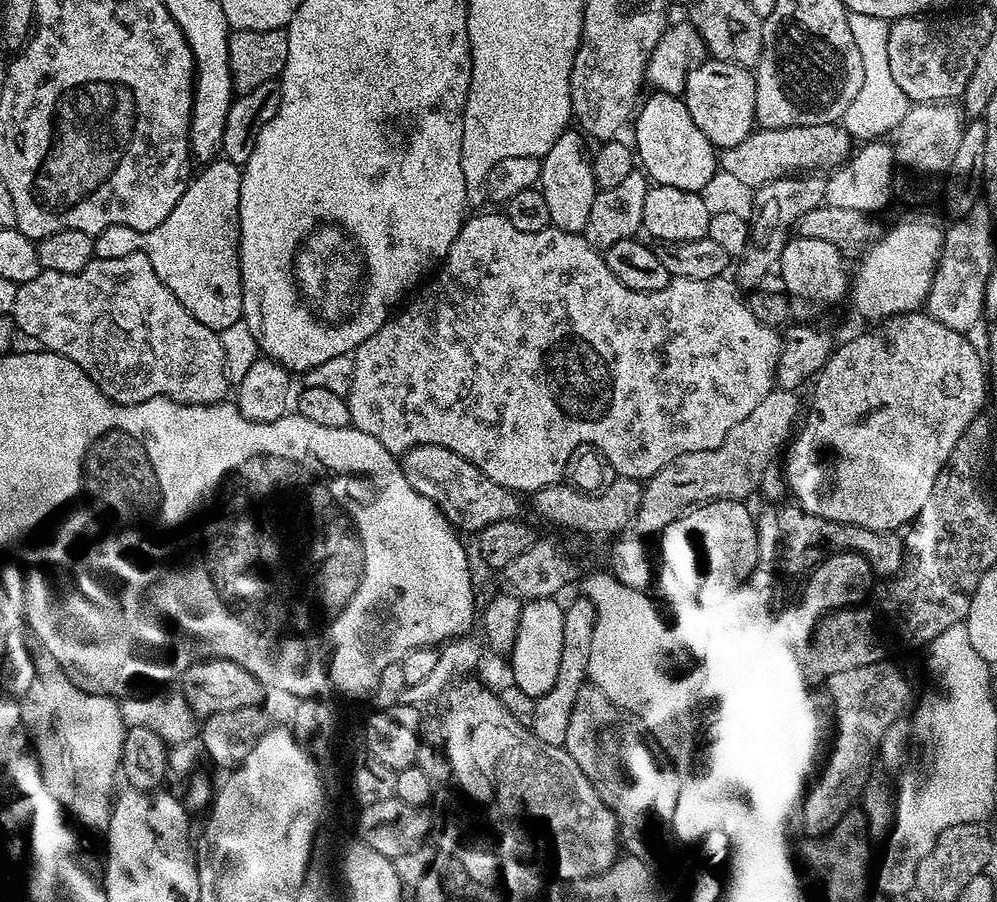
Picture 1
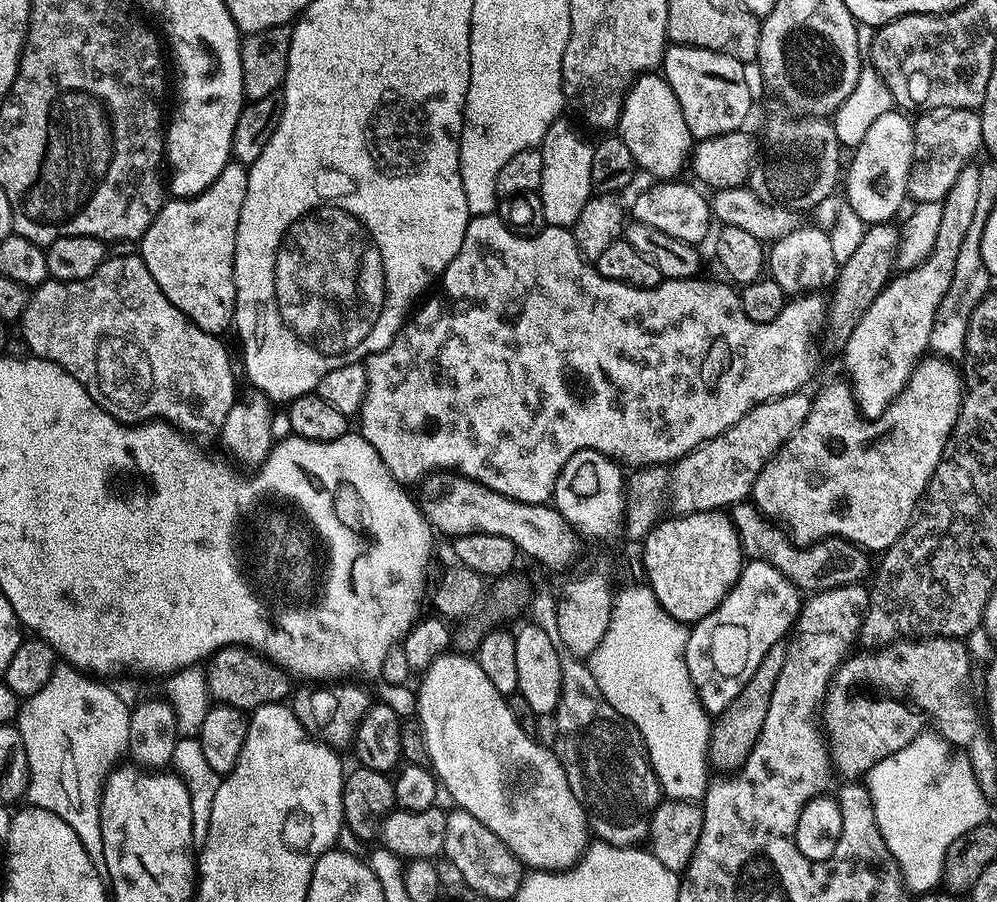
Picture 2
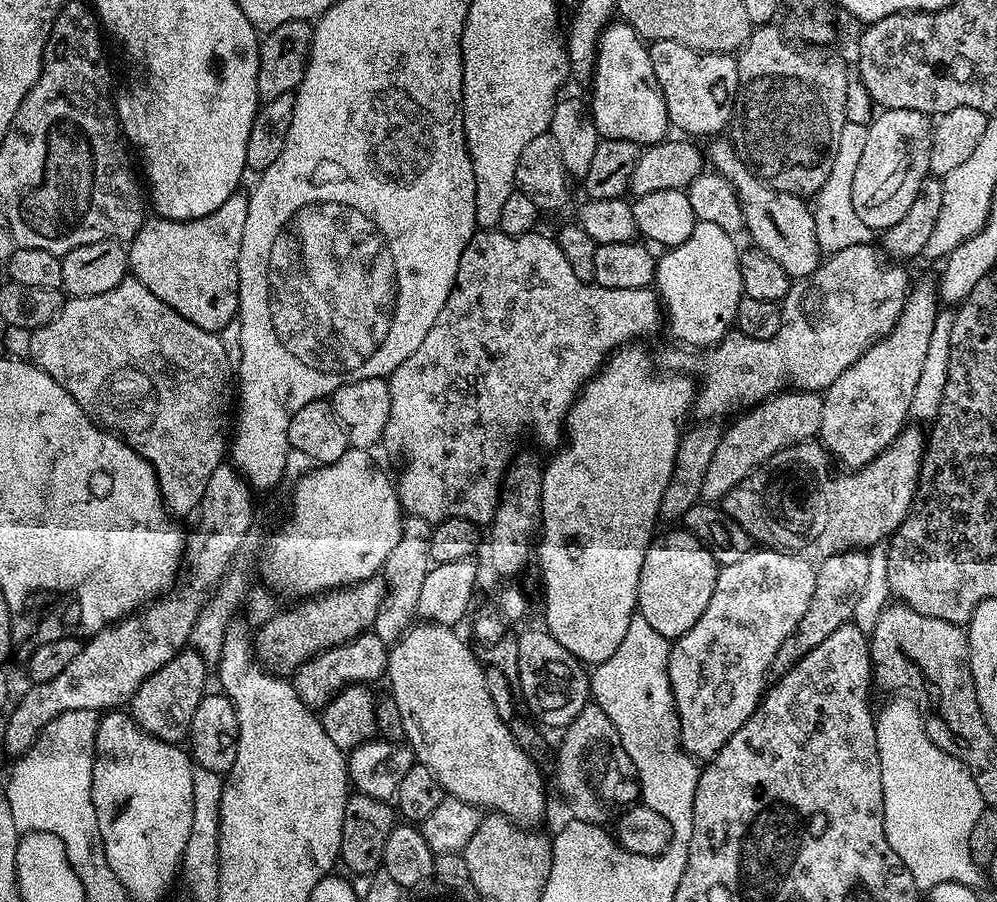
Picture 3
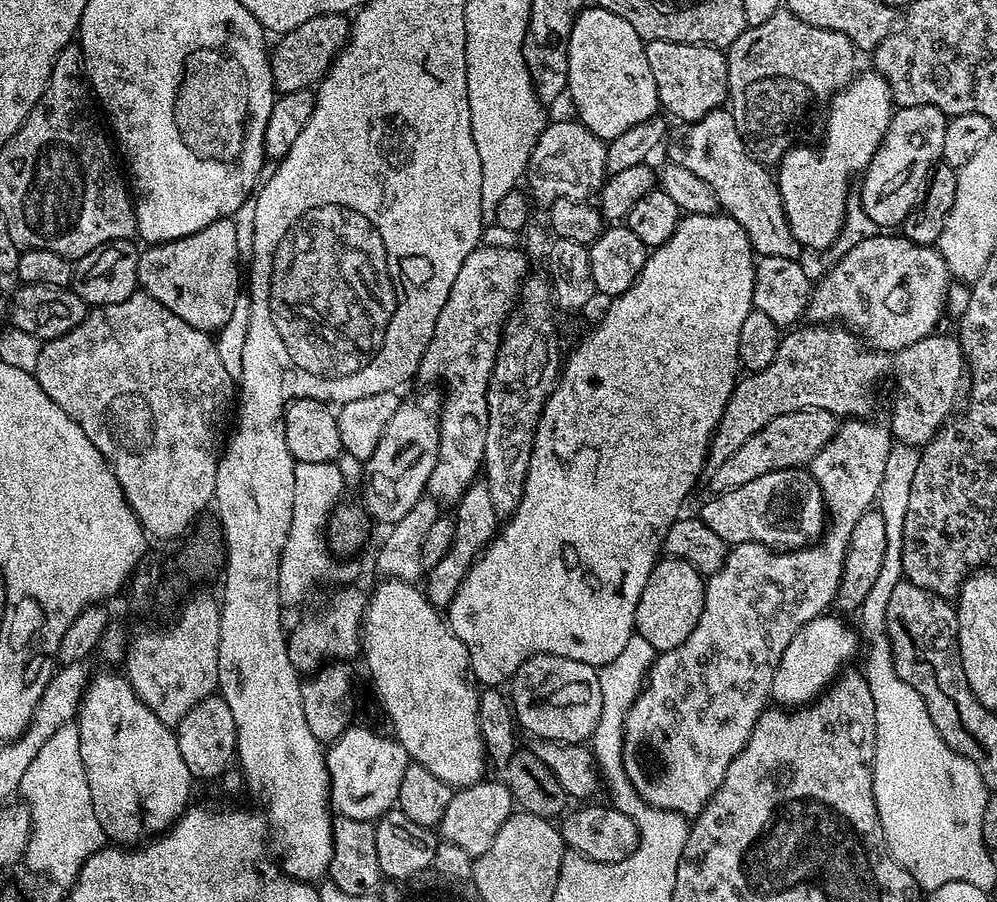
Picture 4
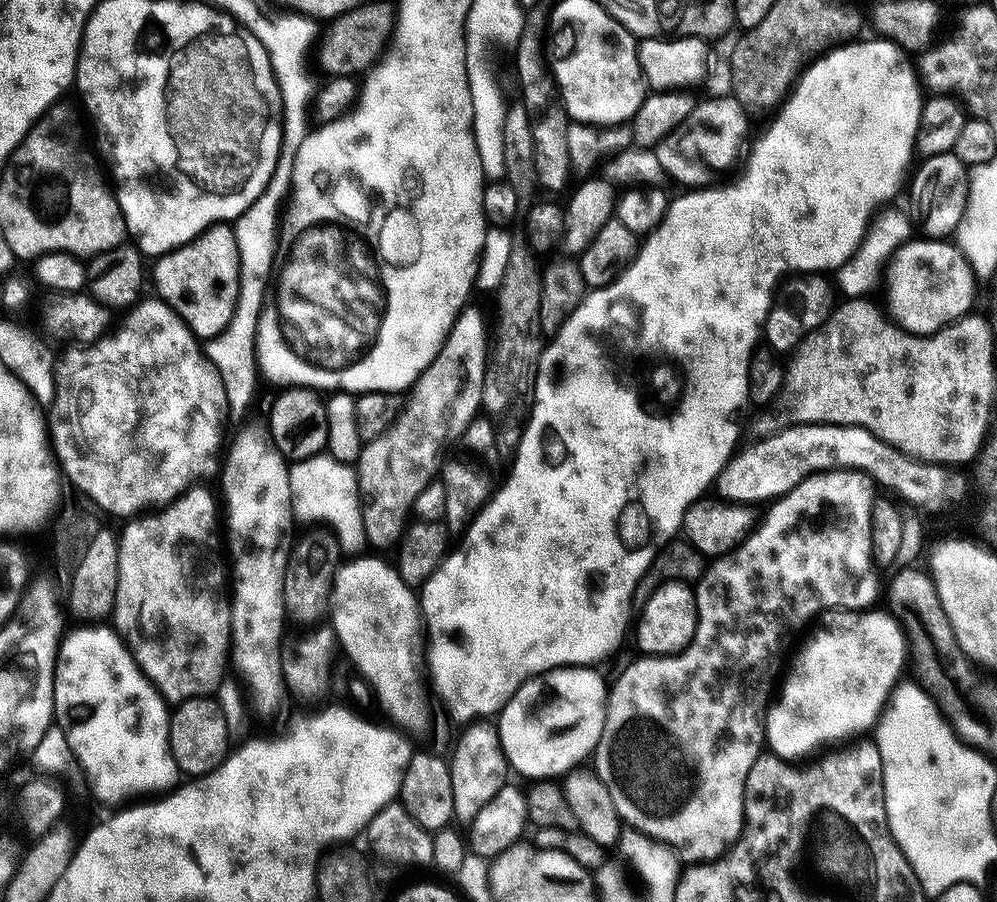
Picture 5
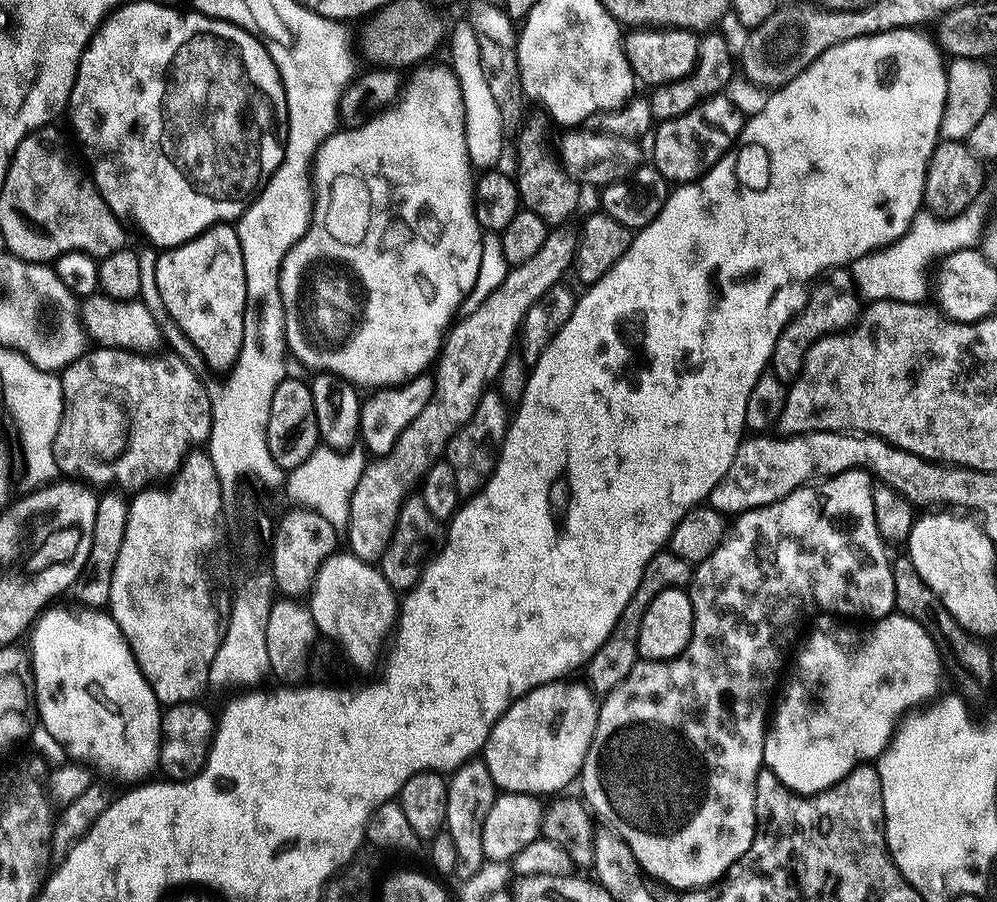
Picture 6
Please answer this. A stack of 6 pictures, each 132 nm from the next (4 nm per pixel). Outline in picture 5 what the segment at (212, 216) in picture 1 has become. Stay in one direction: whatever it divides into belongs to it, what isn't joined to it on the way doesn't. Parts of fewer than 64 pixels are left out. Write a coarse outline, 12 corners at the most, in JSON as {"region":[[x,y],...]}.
{"region":[[231,223],[151,265],[159,299],[201,341],[238,302]]}

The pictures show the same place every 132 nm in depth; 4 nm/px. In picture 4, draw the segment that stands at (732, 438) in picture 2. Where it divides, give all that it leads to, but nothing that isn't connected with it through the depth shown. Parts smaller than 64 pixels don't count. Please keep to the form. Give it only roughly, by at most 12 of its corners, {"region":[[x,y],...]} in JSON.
{"region":[[826,410],[774,418],[710,473],[716,494],[807,465],[832,441]]}

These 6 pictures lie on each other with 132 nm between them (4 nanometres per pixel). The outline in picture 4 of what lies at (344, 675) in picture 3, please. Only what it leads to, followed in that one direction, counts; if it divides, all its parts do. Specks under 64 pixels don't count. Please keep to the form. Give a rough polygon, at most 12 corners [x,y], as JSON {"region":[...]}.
{"region":[[336,596],[291,625],[297,674],[352,662],[362,652],[366,596]]}

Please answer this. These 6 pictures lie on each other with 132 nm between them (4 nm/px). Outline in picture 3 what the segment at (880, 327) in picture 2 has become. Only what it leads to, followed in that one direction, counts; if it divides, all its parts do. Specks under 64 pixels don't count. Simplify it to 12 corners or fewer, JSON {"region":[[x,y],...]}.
{"region":[[913,283],[898,322],[829,388],[818,440],[859,470],[909,419],[942,301]]}

